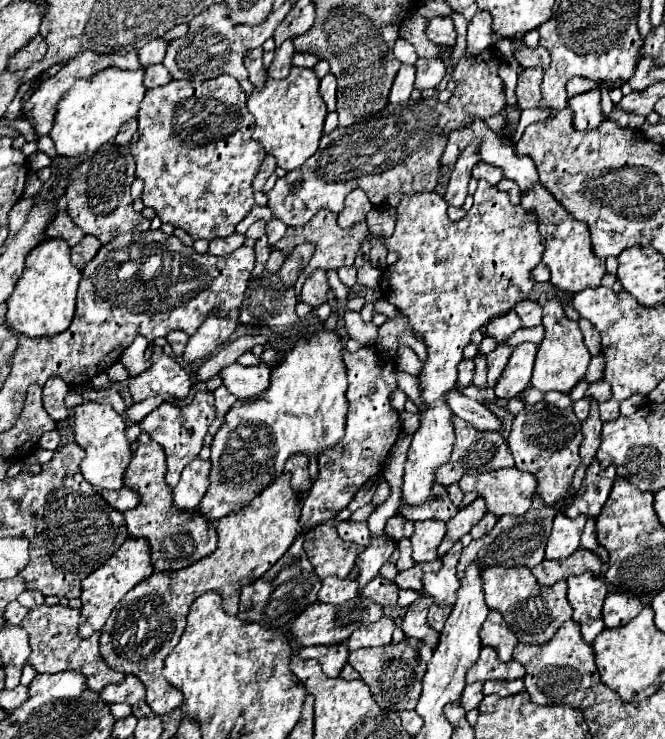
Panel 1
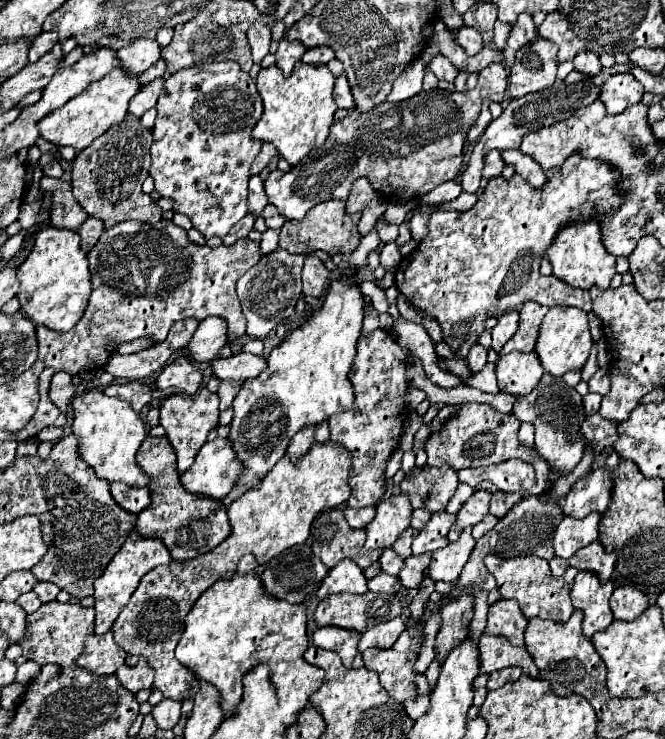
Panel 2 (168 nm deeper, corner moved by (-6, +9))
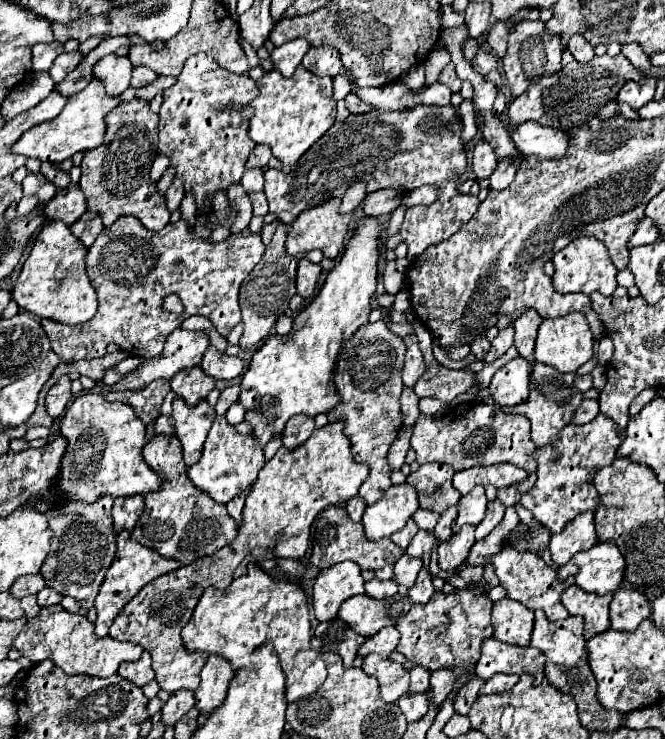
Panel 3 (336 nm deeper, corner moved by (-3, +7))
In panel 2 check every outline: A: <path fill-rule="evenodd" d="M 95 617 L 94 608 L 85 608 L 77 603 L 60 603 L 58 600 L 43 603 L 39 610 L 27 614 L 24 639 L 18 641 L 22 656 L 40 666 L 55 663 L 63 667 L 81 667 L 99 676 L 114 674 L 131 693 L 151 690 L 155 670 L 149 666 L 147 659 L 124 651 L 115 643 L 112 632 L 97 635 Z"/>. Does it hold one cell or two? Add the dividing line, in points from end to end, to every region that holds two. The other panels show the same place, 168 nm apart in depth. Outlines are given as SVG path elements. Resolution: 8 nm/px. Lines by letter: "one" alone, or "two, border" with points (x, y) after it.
A: two, border (140, 657), (136, 663), (132, 665), (123, 664), (113, 673)

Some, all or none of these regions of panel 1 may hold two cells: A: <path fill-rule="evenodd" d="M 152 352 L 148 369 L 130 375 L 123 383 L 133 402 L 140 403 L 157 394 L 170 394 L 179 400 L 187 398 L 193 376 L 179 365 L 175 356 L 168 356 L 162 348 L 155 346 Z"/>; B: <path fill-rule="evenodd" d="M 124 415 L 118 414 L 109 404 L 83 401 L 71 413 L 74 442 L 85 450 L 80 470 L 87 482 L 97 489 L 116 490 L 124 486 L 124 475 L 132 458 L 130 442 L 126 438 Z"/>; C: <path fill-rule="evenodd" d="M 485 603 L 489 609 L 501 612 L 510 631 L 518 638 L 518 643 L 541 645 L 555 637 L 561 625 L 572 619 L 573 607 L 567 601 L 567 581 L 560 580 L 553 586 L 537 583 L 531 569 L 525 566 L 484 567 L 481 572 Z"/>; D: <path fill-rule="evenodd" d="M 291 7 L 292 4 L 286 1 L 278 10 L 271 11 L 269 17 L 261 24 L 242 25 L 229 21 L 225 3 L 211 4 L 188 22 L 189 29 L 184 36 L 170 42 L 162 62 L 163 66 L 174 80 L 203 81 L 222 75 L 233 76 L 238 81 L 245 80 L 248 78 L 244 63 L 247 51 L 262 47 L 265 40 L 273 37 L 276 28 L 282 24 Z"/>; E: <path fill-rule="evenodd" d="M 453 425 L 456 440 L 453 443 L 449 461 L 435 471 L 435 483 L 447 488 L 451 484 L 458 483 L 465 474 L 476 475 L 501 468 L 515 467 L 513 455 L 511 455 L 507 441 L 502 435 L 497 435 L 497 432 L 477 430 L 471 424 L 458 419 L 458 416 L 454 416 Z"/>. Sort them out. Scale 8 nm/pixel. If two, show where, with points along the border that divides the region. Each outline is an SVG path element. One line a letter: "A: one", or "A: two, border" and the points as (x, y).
A: one
B: one
C: one
D: one
E: one

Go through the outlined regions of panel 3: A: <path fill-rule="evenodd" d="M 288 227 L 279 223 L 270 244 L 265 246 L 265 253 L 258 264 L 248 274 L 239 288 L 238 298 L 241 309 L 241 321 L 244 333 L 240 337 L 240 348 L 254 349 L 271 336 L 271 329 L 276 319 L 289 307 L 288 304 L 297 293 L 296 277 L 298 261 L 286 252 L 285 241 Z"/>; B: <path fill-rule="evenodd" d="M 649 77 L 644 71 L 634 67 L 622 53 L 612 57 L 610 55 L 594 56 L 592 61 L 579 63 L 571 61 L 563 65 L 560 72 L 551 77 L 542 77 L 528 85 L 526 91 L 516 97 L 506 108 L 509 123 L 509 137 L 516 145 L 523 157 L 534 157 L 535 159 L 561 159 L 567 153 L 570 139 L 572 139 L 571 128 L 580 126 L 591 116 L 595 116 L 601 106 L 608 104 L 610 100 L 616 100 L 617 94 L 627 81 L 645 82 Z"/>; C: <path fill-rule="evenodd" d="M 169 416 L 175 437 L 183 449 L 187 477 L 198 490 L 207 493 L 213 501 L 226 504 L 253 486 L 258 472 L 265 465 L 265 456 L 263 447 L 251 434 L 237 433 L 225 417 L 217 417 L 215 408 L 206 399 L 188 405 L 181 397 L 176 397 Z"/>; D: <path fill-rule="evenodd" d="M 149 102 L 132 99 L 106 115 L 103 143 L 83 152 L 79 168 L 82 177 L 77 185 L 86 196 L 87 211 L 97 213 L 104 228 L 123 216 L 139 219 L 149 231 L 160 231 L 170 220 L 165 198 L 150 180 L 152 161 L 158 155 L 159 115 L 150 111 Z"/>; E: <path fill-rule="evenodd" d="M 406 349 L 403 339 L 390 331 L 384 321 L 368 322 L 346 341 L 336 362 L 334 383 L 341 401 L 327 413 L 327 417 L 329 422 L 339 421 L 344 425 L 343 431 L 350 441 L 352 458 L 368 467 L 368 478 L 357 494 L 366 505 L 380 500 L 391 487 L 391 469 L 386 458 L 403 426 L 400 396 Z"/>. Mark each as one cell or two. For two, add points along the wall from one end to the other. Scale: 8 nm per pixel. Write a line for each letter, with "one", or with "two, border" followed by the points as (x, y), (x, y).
A: one
B: two, border (570, 128), (553, 127), (544, 125), (540, 121), (525, 120), (510, 129)
C: two, border (217, 417), (207, 432), (201, 448), (201, 455), (195, 463), (187, 468)
D: one
E: one

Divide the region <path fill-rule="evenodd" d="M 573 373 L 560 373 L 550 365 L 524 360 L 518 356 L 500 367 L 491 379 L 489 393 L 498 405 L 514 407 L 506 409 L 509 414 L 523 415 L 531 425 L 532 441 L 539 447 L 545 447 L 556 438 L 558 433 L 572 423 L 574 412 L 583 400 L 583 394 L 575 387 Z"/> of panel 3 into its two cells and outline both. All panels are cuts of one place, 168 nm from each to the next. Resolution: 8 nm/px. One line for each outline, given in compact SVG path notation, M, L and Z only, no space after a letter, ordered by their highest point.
M518 356L500 367L491 379L489 393L498 405L514 407L525 403L529 396L529 383L533 362Z
M533 362L529 383L529 396L525 403L515 405L514 409L506 409L509 414L523 415L531 425L532 441L539 447L545 447L556 438L558 433L572 423L574 412L583 400L583 394L575 387L575 375L573 373L560 373L550 365Z

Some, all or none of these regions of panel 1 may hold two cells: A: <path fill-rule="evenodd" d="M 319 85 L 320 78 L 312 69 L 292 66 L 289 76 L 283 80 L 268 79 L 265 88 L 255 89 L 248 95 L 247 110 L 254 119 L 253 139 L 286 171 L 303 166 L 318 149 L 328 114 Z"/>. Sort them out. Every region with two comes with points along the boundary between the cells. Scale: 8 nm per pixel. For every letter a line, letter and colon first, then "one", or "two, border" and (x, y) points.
A: one

